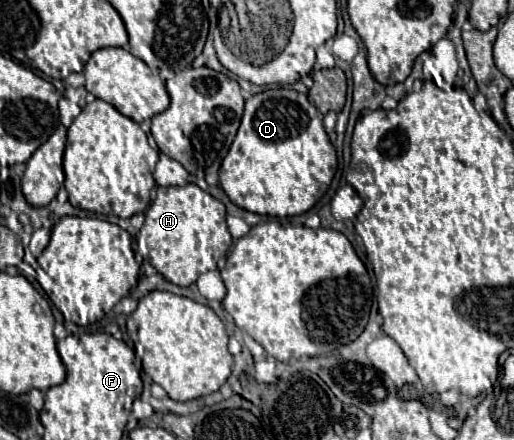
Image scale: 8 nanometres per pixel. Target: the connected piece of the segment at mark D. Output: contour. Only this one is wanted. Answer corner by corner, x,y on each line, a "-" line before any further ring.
270,88
246,100
238,134
220,166
220,186
240,208
268,216
296,216
308,212
328,190
338,160
322,126
322,114
308,96

